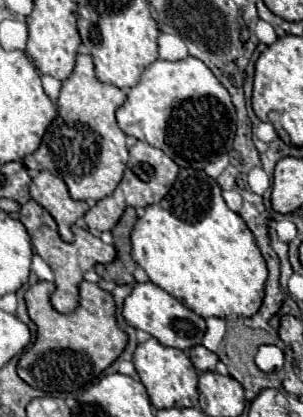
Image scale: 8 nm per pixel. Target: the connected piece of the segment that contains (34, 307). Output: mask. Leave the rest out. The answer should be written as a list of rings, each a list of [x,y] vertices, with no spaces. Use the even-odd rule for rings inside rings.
[[[41,280],[25,292],[27,312],[37,326],[37,338],[35,344],[21,354],[17,374],[31,388],[57,396],[91,386],[93,374],[99,376],[123,352],[127,334],[117,326],[113,296],[97,284],[85,280],[79,284],[79,306],[71,314],[57,312],[49,302],[49,292],[53,292],[53,284]]]

